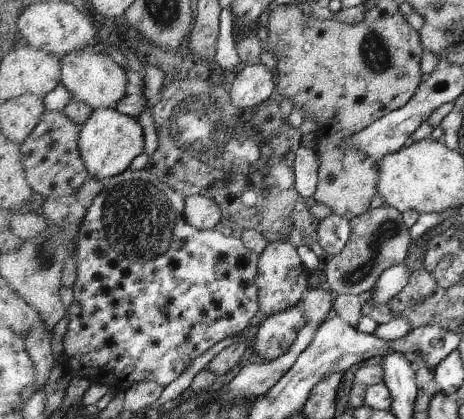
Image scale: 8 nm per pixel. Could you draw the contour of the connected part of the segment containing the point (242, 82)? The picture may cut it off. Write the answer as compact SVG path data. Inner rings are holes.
M245 66L232 81L232 103L250 109L276 96L276 77L266 66Z

